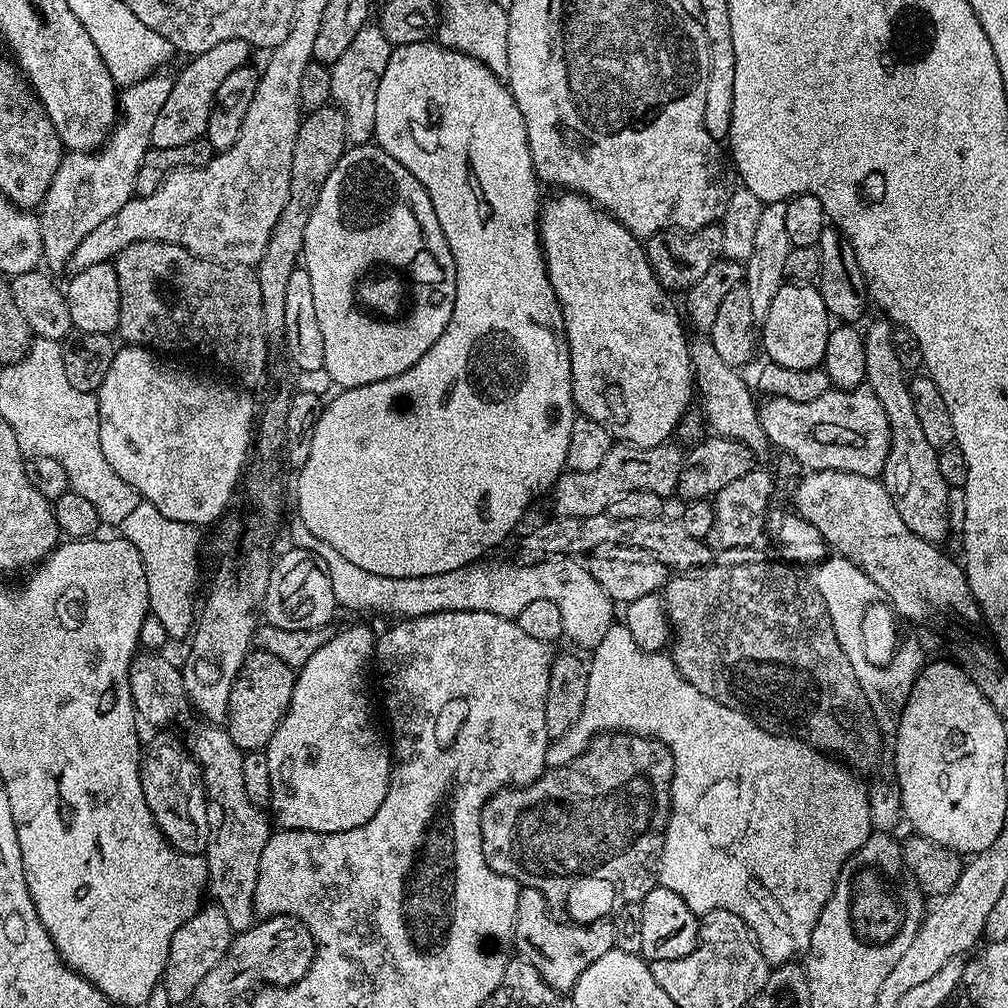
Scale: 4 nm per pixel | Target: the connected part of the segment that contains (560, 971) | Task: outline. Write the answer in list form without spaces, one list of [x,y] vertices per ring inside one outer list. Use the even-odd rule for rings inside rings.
[[[521,888],[516,911],[514,948],[523,959],[529,960],[535,966],[548,985],[561,994],[568,994],[578,982],[578,978],[582,978],[586,966],[590,966],[590,962],[598,962],[602,954],[616,946],[614,926],[608,918],[581,926],[563,919],[555,920],[551,914],[553,915],[543,894],[533,888]]]

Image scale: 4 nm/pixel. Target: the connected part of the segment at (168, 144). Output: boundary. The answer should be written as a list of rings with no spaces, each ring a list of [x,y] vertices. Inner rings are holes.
[[[218,42],[218,46],[210,46],[210,50],[193,55],[192,60],[177,75],[172,82],[170,98],[162,105],[162,110],[158,110],[158,119],[154,121],[154,130],[152,131],[152,148],[156,150],[168,150],[164,148],[184,148],[187,144],[192,144],[196,139],[203,137],[208,131],[208,113],[214,107],[216,91],[222,86],[226,74],[230,74],[234,67],[232,61],[233,42]]]

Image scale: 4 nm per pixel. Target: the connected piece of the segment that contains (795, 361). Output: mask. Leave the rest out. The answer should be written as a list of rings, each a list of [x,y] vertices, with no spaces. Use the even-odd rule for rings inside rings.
[[[785,282],[778,294],[774,294],[774,302],[770,302],[770,310],[764,315],[762,327],[764,352],[771,363],[790,366],[790,370],[806,370],[823,365],[830,317],[820,297],[819,287]]]

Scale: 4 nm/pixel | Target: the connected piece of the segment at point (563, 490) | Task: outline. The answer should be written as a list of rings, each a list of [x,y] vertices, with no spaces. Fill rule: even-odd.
[[[623,442],[613,443],[610,454],[602,458],[602,466],[598,470],[589,472],[560,473],[556,483],[550,489],[552,504],[556,507],[557,517],[569,516],[570,518],[586,518],[587,516],[598,516],[607,513],[608,508],[618,498],[622,498],[624,492],[629,492],[638,487],[636,480],[636,464],[673,464],[679,465],[682,460],[682,452],[672,445],[672,442],[665,442],[653,448],[643,448]]]

